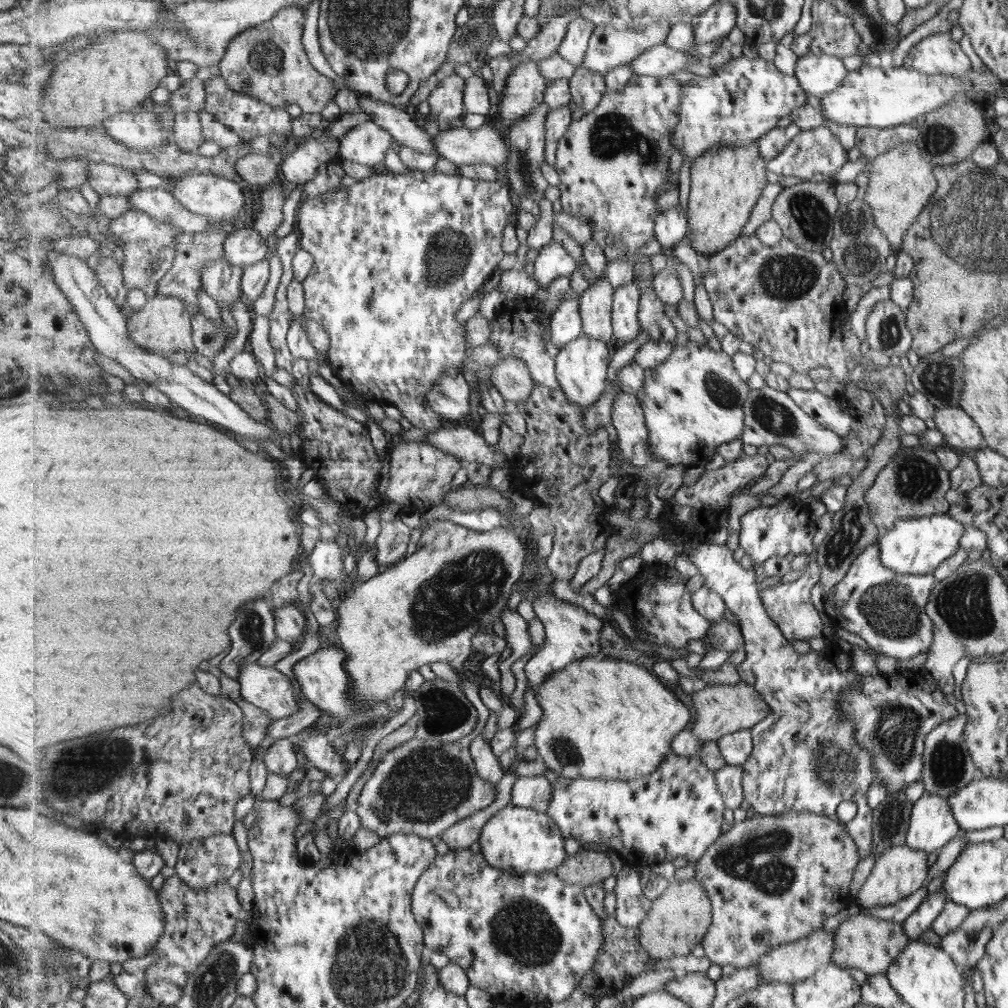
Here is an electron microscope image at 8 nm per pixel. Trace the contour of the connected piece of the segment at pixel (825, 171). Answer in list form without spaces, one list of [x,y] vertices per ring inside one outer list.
[[[820,125],[811,130],[802,130],[777,158],[768,162],[768,172],[773,178],[780,176],[796,176],[805,181],[831,181],[835,172],[847,162],[847,148],[840,137],[826,125]]]

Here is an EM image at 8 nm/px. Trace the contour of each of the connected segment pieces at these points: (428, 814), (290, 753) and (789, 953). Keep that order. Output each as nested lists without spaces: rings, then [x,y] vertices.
[[[483,723],[465,738],[455,742],[418,739],[416,736],[388,752],[378,763],[372,776],[366,781],[356,802],[356,813],[363,828],[377,832],[381,838],[393,834],[415,834],[426,839],[440,836],[457,822],[491,807],[497,801],[497,786],[485,780],[477,770],[473,754],[469,754],[469,744],[482,732]]]
[[[288,739],[270,742],[262,753],[265,766],[271,773],[289,775],[300,768],[300,758],[297,758],[295,746]]]
[[[821,928],[805,939],[780,945],[773,949],[756,966],[760,968],[762,984],[777,981],[795,985],[815,975],[821,968],[829,966],[833,962],[834,952],[836,952],[835,931],[829,932],[829,930]]]

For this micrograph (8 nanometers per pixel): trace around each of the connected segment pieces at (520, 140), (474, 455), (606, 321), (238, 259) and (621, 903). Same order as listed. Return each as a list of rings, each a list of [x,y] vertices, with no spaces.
[[[545,101],[538,104],[531,114],[523,116],[519,122],[512,124],[508,132],[510,150],[512,154],[508,156],[507,179],[506,181],[513,187],[514,193],[518,196],[525,196],[532,202],[539,202],[545,199],[545,190],[549,188],[550,182],[543,174],[542,162],[546,160],[546,134],[547,134],[547,114],[550,112]]]
[[[467,427],[439,428],[426,434],[424,440],[459,460],[489,464],[492,468],[509,468],[512,464],[512,459],[503,455],[499,446],[489,446],[481,432]]]
[[[594,279],[580,296],[579,308],[584,334],[591,340],[607,342],[613,338],[613,302],[616,287],[607,279]]]
[[[253,226],[237,228],[223,244],[225,259],[240,267],[251,266],[267,258],[267,237]]]
[[[624,862],[617,876],[615,890],[615,914],[623,928],[638,928],[652,909],[653,901],[643,894],[639,878],[640,873],[636,868]]]

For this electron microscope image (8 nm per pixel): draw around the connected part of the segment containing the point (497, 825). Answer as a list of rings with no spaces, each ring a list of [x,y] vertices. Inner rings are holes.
[[[512,804],[485,824],[479,843],[480,852],[489,865],[521,874],[554,872],[569,858],[565,850],[565,837],[547,813]]]

